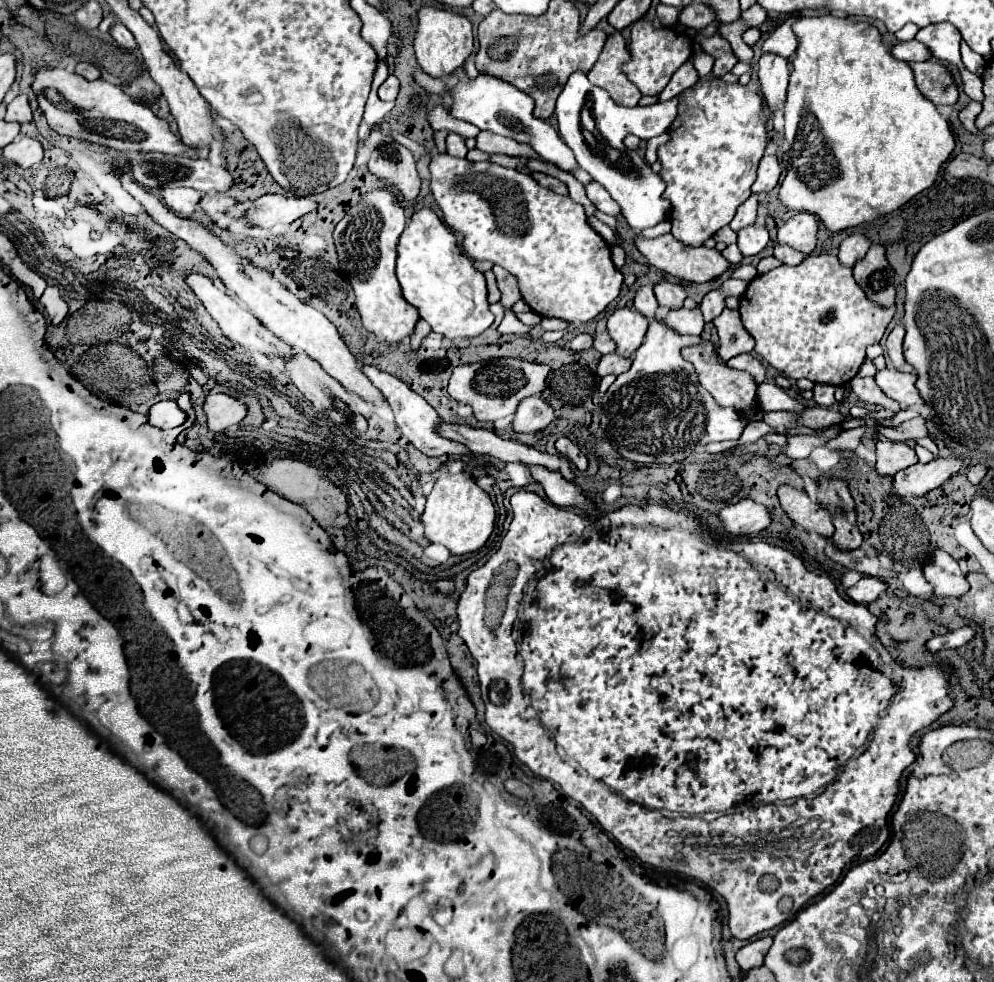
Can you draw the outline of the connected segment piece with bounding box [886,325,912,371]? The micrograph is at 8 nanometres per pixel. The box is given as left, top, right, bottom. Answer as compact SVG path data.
M896 325L888 339L886 339L886 349L888 349L888 357L892 361L892 365L898 369L898 371L912 371L912 367L904 361L904 355L902 355L902 339L904 339L904 327L902 325Z

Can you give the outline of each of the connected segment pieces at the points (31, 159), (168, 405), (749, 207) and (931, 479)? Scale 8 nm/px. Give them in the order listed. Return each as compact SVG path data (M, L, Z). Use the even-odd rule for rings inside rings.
M20 137L20 141L12 141L10 145L6 145L2 149L2 157L8 163L14 163L22 169L30 169L42 161L44 149L42 149L40 141L30 139L30 137Z
M160 401L154 403L148 411L148 423L158 429L172 429L182 425L186 413L176 405L176 401Z
M750 195L750 197L738 207L738 211L736 211L736 215L734 215L732 223L730 223L730 229L738 233L740 229L752 225L754 219L756 219L756 207L758 207L758 195Z
M936 457L934 461L922 465L916 463L894 475L890 493L896 497L924 497L932 489L946 483L956 471L960 471L962 461L954 457Z

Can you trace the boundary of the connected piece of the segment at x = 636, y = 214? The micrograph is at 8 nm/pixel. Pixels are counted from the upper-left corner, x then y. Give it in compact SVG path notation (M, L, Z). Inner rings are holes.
M576 71L570 75L564 91L556 101L556 119L560 127L560 137L572 149L578 165L584 171L588 171L592 179L598 181L610 193L610 197L620 205L622 215L626 217L628 225L634 231L642 231L664 221L668 217L670 203L662 199L664 181L660 173L652 171L650 163L640 155L636 155L636 151L630 151L624 145L624 137L630 133L628 127L656 127L656 123L660 127L670 127L676 117L678 99L680 97L672 97L664 103L654 103L648 107L642 105L632 109L622 107L616 105L604 89L594 87L584 73Z

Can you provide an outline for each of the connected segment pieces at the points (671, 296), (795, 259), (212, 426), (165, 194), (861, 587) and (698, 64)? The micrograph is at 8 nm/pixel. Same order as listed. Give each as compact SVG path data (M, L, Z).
M660 281L658 285L654 285L654 295L658 299L658 305L666 309L680 309L682 301L686 299L686 291L682 289L682 285L668 281Z
M776 245L774 247L774 257L786 265L798 265L806 259L806 255L798 253L796 249L790 249L788 245Z
M220 393L220 395L208 395L204 401L204 413L208 429L214 433L224 431L230 425L238 425L246 415L246 405L238 403L236 399Z
M162 189L160 197L168 205L168 209L176 211L180 217L194 213L200 201L200 193L196 189Z
M862 577L854 587L846 589L846 595L850 597L850 601L854 603L862 603L868 605L872 603L882 591L886 591L886 583L876 579L876 577Z
M704 51L694 57L694 69L698 71L698 77L700 77L700 79L704 79L704 77L710 75L712 65L714 65L714 59L712 59L710 55L706 55Z

